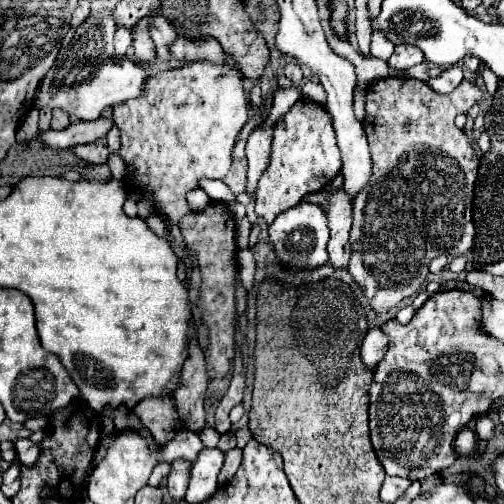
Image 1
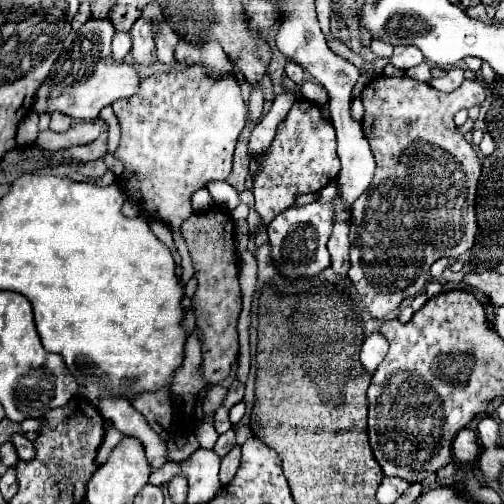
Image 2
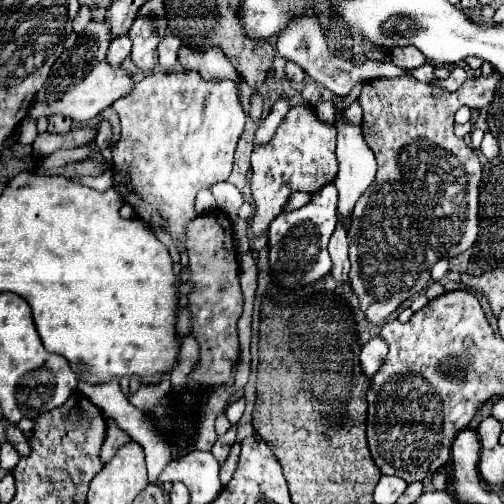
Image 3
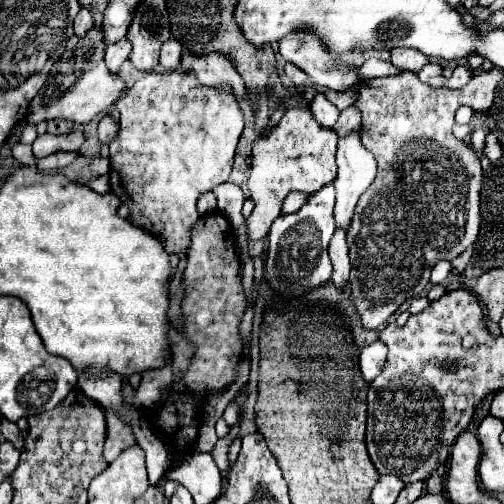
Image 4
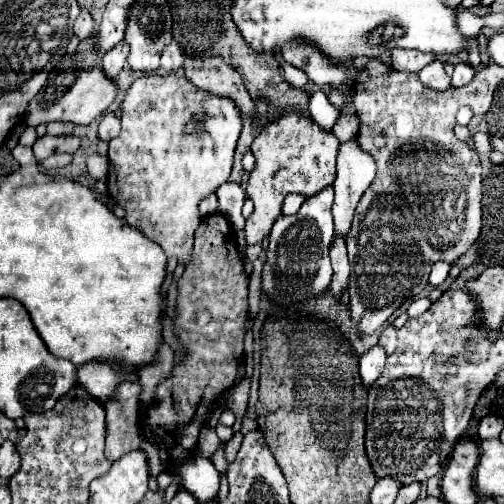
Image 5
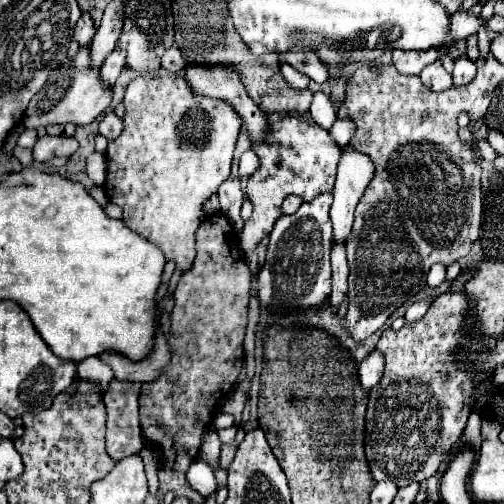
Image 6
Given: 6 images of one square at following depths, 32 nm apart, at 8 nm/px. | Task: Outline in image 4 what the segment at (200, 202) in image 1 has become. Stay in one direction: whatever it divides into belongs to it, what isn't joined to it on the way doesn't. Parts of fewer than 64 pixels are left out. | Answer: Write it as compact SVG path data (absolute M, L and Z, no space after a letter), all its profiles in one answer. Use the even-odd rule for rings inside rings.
M204 192L204 196L200 196L200 202L198 202L200 216L206 216L214 210L216 210L216 196L212 192Z

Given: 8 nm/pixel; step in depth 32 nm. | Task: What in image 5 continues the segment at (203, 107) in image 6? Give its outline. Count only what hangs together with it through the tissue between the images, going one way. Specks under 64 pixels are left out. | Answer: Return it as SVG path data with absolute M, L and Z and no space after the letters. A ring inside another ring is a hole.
M172 72L166 76L148 74L138 78L126 92L122 104L122 132L110 140L110 172L108 172L108 194L126 208L126 222L148 238L156 240L168 258L188 262L192 256L192 240L196 226L202 216L198 202L212 194L220 184L228 182L232 170L234 148L242 132L242 112L236 110L234 100L228 96L212 96L198 92L196 86L182 74Z

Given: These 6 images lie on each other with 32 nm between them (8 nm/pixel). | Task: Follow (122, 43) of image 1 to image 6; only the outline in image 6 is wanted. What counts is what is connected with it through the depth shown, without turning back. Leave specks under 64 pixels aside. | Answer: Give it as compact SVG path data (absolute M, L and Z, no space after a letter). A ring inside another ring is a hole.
M114 48L114 50L104 58L104 64L102 64L102 68L100 68L102 80L104 80L106 84L114 84L116 78L118 78L118 74L122 72L124 64L126 64L124 52L120 52L118 48Z

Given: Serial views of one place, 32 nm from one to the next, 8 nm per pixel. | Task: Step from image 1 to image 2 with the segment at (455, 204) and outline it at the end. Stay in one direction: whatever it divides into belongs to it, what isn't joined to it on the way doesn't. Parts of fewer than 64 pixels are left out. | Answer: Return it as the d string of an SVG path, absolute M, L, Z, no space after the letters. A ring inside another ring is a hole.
M400 76L400 78L376 78L372 80L364 92L362 92L362 98L364 98L364 120L362 120L362 126L364 126L364 132L366 132L366 138L370 142L370 148L372 148L372 154L374 154L374 160L376 160L376 174L372 178L372 184L364 190L364 194L356 200L354 204L354 216L352 216L352 226L350 226L350 280L354 282L354 286L358 288L368 312L372 314L372 318L382 318L386 316L388 312L396 310L400 306L400 302L404 298L410 298L410 296L416 296L426 280L428 280L428 268L434 260L438 260L440 256L450 256L450 258L458 258L462 256L466 250L472 248L474 244L474 238L476 238L476 212L474 212L474 204L476 204L476 186L478 186L478 178L480 178L480 160L478 160L478 154L474 152L472 144L466 142L466 138L456 130L456 124L454 124L454 114L462 108L472 108L476 105L484 104L486 96L490 94L488 90L488 84L480 84L478 80L464 80L464 84L460 88L456 88L454 92L450 94L444 94L444 92L438 92L434 90L430 84L426 82L420 82L420 80L414 80L414 78L408 78L408 76Z

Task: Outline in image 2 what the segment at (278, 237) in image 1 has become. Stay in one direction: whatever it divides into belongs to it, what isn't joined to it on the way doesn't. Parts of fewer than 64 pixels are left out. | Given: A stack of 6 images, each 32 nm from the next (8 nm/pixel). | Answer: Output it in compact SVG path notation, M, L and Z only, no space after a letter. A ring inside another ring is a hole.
M331 182L320 192L320 200L304 206L294 206L278 214L270 226L268 236L272 244L272 260L276 268L290 278L294 274L318 274L330 266L330 256L326 250L326 242L332 232L332 198L338 194L336 186Z

